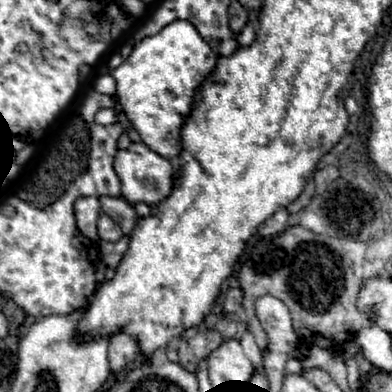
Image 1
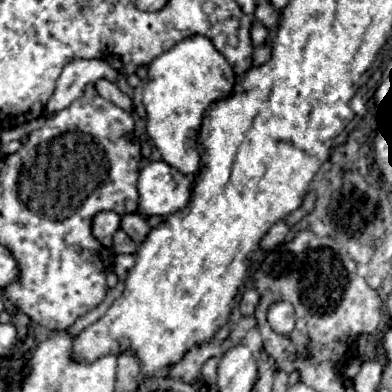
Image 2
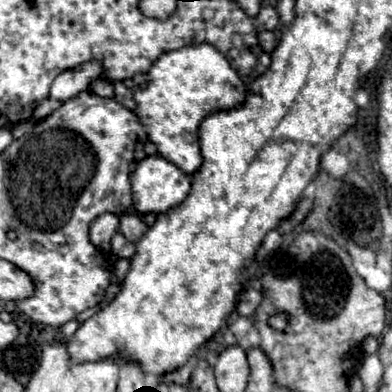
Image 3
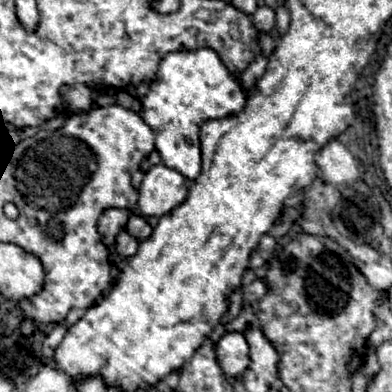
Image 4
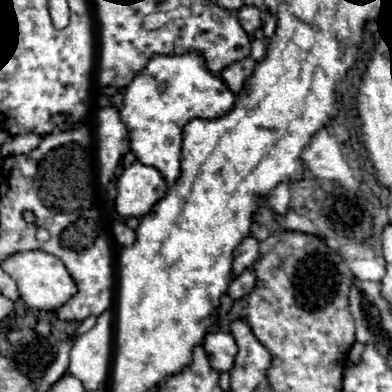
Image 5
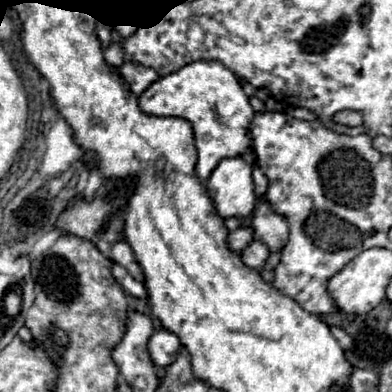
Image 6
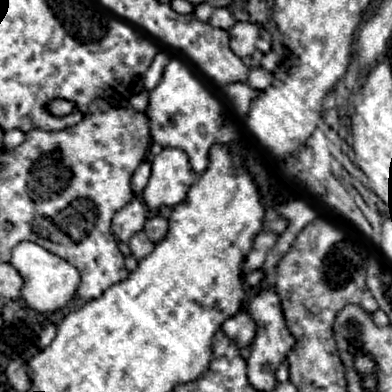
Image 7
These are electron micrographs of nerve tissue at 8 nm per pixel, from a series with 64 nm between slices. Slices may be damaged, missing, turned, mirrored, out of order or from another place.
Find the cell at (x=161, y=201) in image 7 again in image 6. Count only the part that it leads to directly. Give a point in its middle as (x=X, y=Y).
(x=230, y=183)

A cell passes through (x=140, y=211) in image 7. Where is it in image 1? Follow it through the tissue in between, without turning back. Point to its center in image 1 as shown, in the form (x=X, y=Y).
(x=86, y=211)

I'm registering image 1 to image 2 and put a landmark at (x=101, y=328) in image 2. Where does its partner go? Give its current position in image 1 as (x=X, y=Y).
(x=90, y=319)

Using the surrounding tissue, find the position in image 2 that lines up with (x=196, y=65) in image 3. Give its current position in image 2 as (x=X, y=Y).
(x=195, y=62)

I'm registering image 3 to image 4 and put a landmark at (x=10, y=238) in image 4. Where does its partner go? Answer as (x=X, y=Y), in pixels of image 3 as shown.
(x=9, y=258)

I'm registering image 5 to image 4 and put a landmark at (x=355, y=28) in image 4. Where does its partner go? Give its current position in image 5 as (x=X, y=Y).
(x=342, y=32)

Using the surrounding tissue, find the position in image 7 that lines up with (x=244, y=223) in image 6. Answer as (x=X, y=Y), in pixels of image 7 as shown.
(x=152, y=211)

